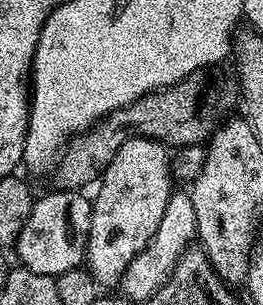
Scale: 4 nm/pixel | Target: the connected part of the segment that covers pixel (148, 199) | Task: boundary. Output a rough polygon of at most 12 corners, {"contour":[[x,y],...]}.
{"contour":[[128,138],[97,179],[85,265],[117,287],[156,236],[172,154]]}

